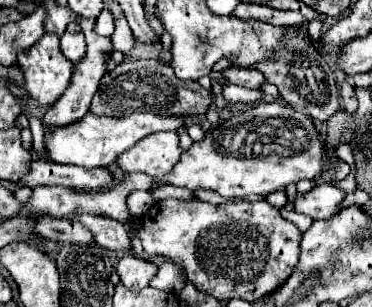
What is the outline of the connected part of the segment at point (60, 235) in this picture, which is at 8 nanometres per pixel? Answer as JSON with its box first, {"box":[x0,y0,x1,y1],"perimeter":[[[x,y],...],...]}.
{"box":[34,217,92,243],"perimeter":[[[38,217],[34,223],[34,231],[40,237],[54,239],[60,243],[90,243],[92,233],[72,219],[52,219],[52,217]]]}

